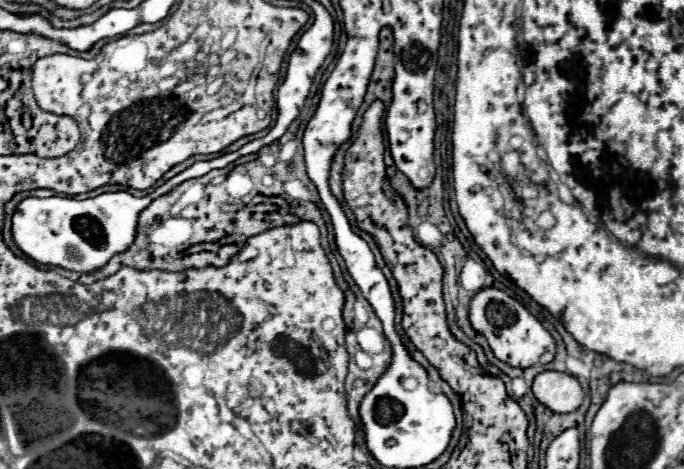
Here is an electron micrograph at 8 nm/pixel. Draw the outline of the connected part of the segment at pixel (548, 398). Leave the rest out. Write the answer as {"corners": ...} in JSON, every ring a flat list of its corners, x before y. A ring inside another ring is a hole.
{"corners":[[544,370,534,378,534,396,552,412,574,412,584,400,580,382,564,372]]}

